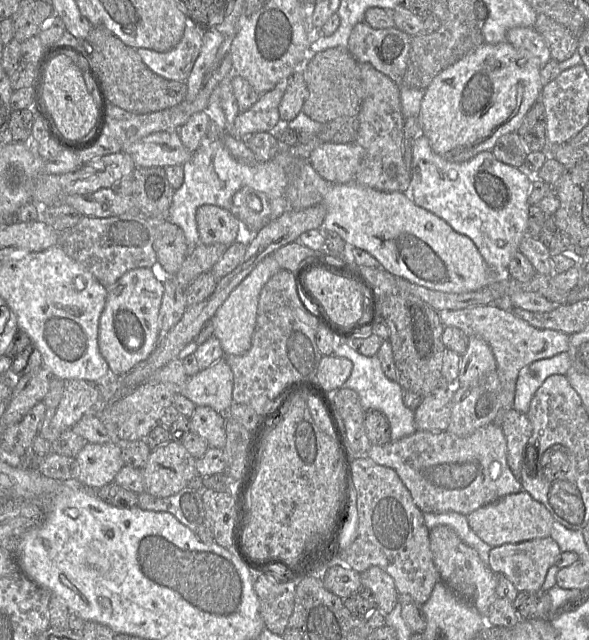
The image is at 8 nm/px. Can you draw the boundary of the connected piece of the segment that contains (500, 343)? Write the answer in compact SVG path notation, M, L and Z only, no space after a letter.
M491 305L437 312L444 327L458 328L467 337L482 339L491 348L496 360L501 390L501 409L493 423L500 427L502 415L513 408L516 384L520 371L533 362L552 358L555 355L567 352L569 349L569 335L555 330L536 329L524 320L513 316L510 311L504 311Z

